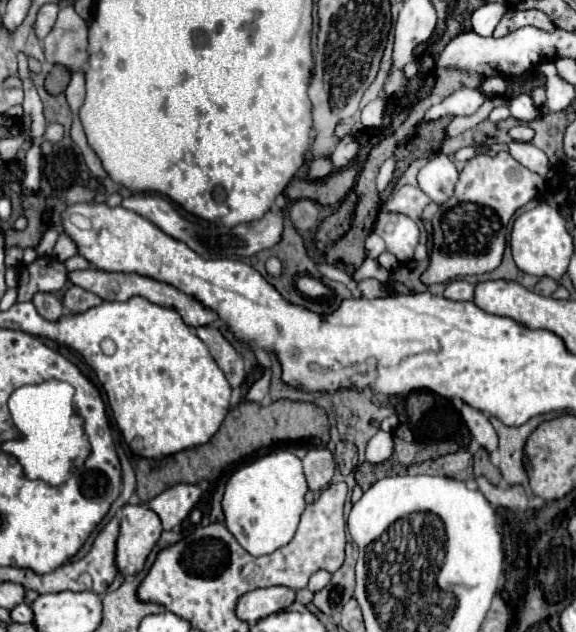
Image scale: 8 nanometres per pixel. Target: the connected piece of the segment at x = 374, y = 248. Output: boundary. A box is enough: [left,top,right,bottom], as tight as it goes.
[365,234,385,258]

